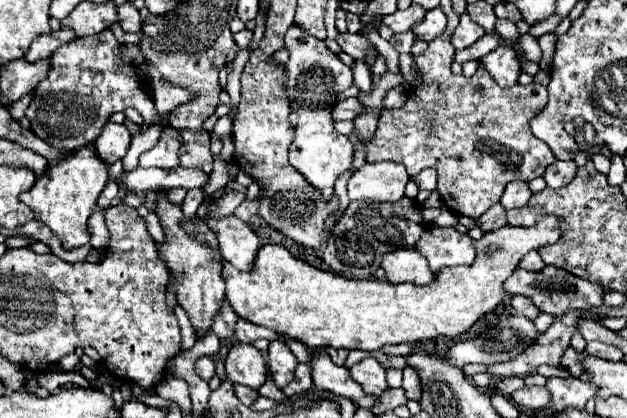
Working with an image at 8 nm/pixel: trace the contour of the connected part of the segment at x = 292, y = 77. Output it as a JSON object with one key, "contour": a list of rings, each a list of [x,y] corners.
{"contour":[[[298,25],[290,27],[286,33],[286,47],[290,59],[286,63],[286,93],[290,97],[292,109],[300,109],[300,119],[296,125],[296,137],[290,145],[290,165],[322,193],[324,199],[332,199],[334,181],[338,175],[352,167],[352,143],[346,135],[336,133],[330,107],[334,105],[338,93],[352,85],[352,71],[344,65],[326,45]]]}

